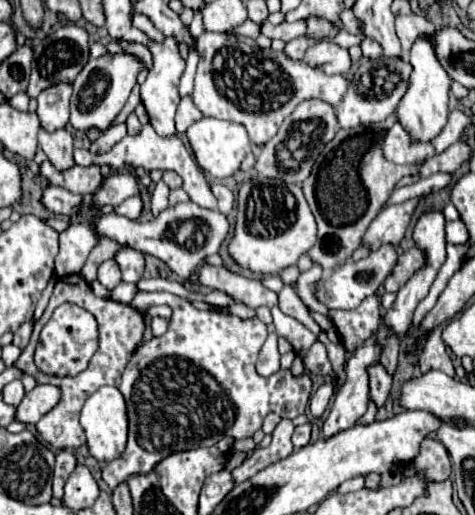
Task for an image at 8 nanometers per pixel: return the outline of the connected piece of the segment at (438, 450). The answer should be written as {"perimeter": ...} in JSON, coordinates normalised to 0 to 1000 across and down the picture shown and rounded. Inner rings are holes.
{"perimeter":[[[895,852],[895,860],[886,860],[882,887],[848,911],[848,922],[865,922],[878,915],[891,915],[907,934],[937,934],[949,918],[941,872],[924,856]]]}

